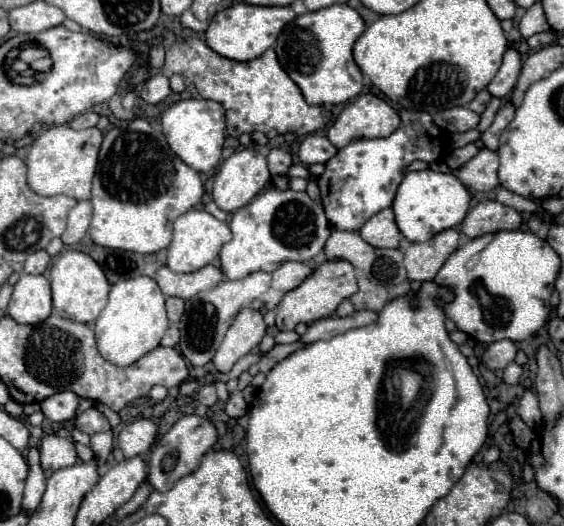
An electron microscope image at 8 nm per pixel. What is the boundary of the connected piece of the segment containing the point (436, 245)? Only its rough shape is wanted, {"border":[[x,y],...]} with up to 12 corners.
{"border":[[445,229],[405,251],[409,281],[433,281],[457,249],[459,231]]}

